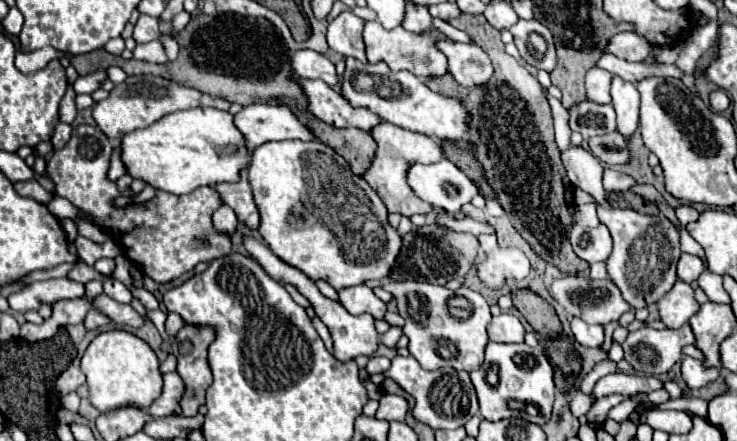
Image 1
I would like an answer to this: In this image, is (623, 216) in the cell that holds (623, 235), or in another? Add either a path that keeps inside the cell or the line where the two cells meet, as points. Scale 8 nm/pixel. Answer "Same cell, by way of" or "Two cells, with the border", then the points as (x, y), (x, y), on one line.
Same cell, by way of (628, 230)

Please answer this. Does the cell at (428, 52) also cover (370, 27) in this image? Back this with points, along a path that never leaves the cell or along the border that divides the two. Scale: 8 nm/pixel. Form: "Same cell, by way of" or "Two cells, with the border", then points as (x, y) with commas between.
Same cell, by way of (399, 46)

